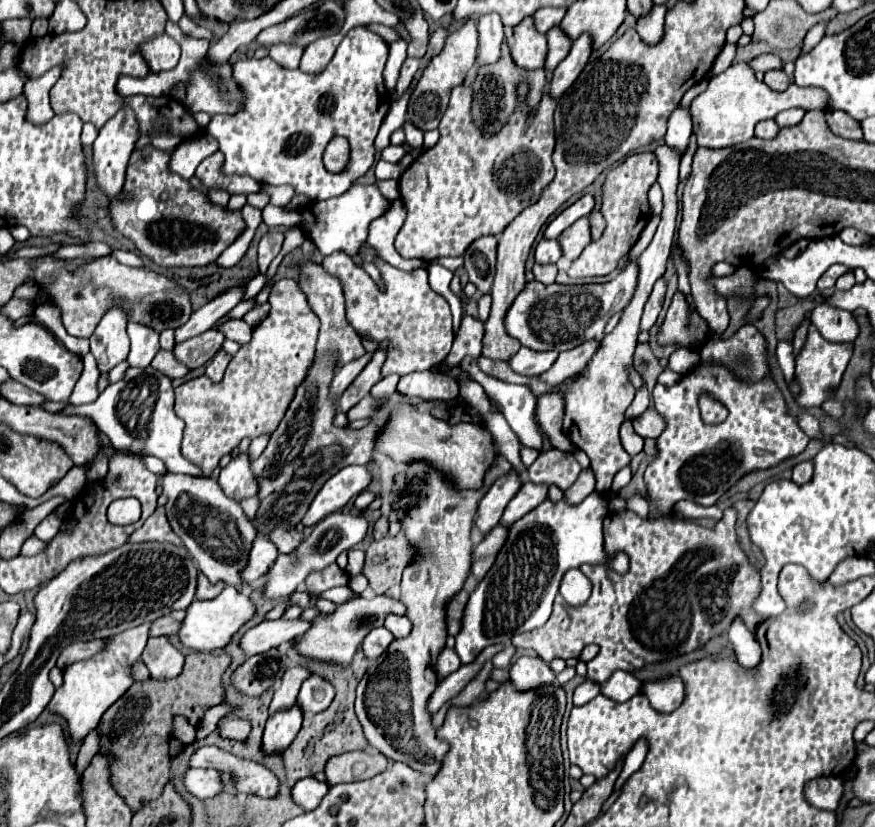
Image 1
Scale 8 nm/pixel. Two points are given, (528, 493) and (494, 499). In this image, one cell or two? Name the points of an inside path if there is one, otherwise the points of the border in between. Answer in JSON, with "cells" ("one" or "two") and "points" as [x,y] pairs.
{"cells":"two","points":[[499,525],[507,504],[515,497],[524,479]]}

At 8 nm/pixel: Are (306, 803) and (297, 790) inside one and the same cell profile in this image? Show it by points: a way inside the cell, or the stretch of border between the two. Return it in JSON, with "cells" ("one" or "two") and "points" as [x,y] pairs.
{"cells":"one","points":[[302,797]]}

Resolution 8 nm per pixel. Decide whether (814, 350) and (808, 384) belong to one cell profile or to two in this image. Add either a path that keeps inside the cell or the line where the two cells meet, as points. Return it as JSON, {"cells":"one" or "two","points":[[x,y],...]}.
{"cells":"one","points":[[814,368]]}

